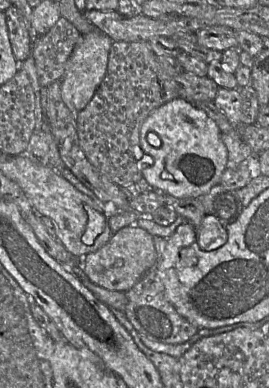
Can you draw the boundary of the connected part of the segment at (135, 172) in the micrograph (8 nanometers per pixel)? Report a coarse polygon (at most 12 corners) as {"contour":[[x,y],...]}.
{"contour":[[113,41],[76,115],[89,162],[142,178],[140,129],[176,98],[213,101],[208,76],[171,76],[148,42]]}

